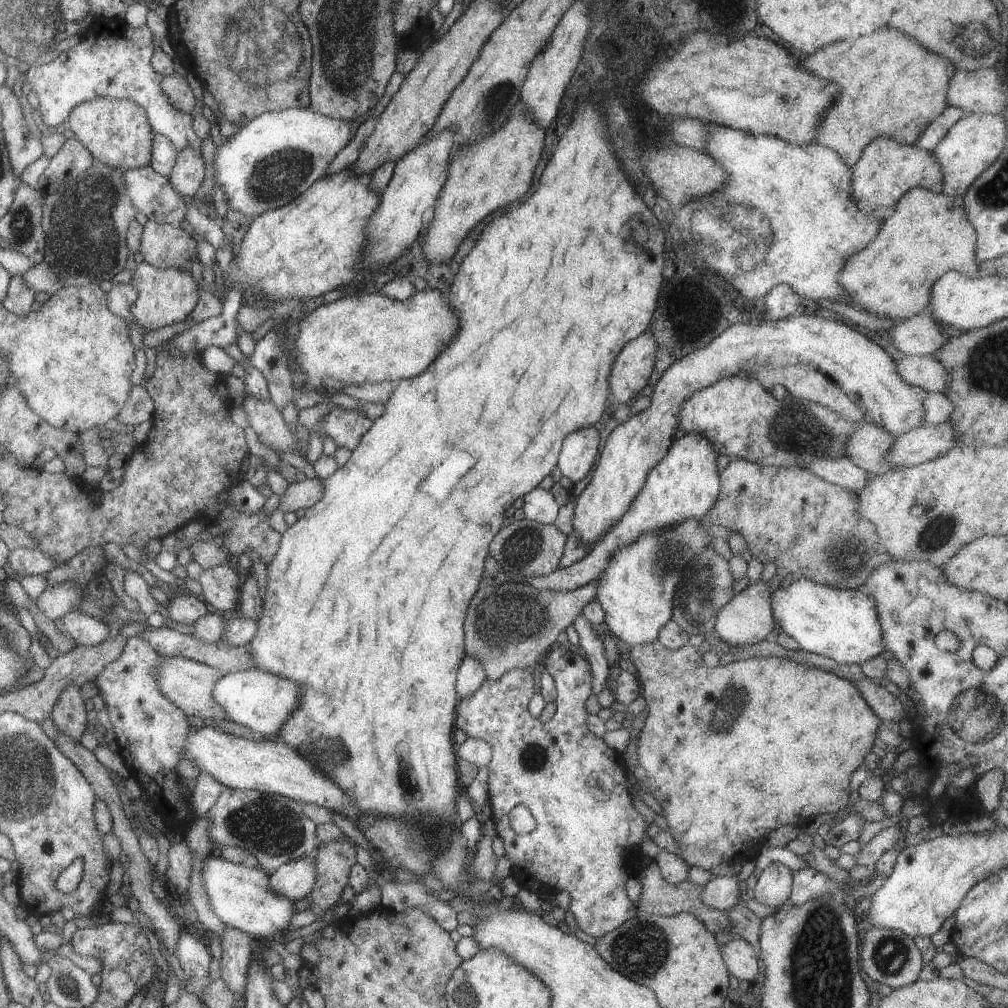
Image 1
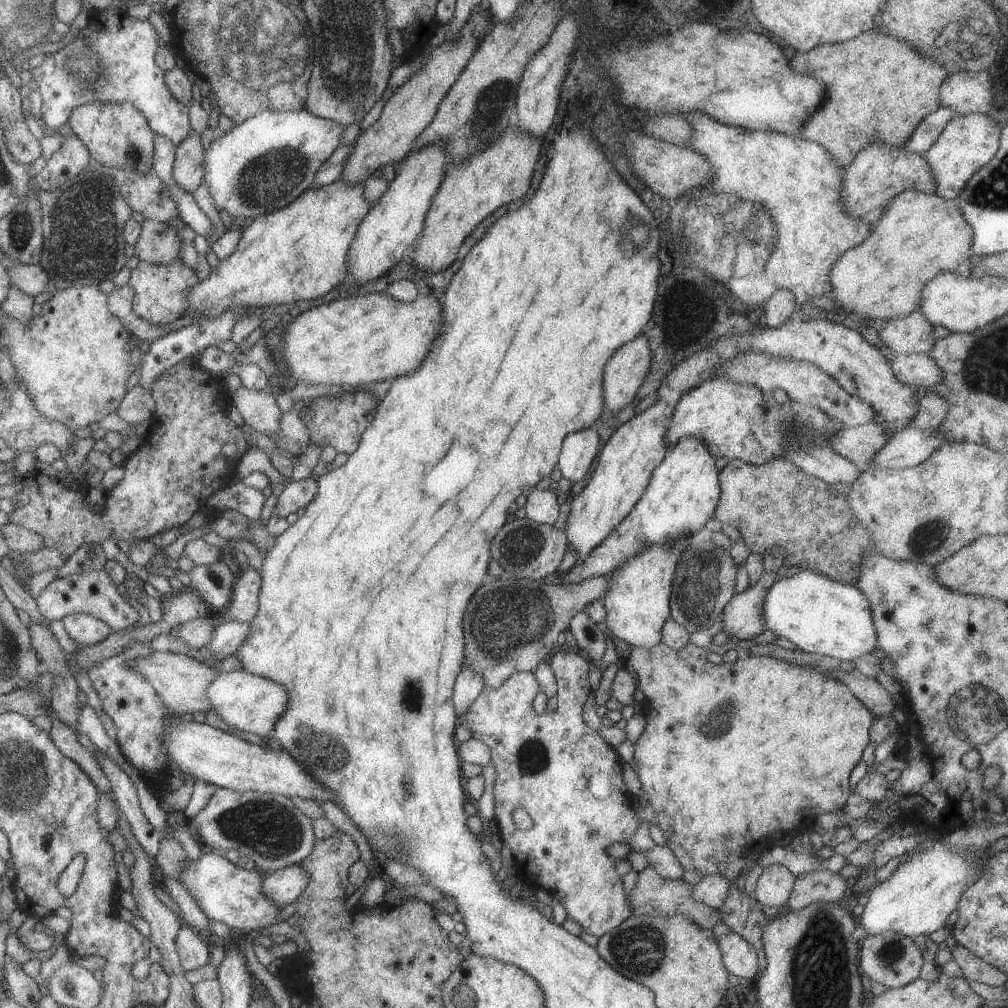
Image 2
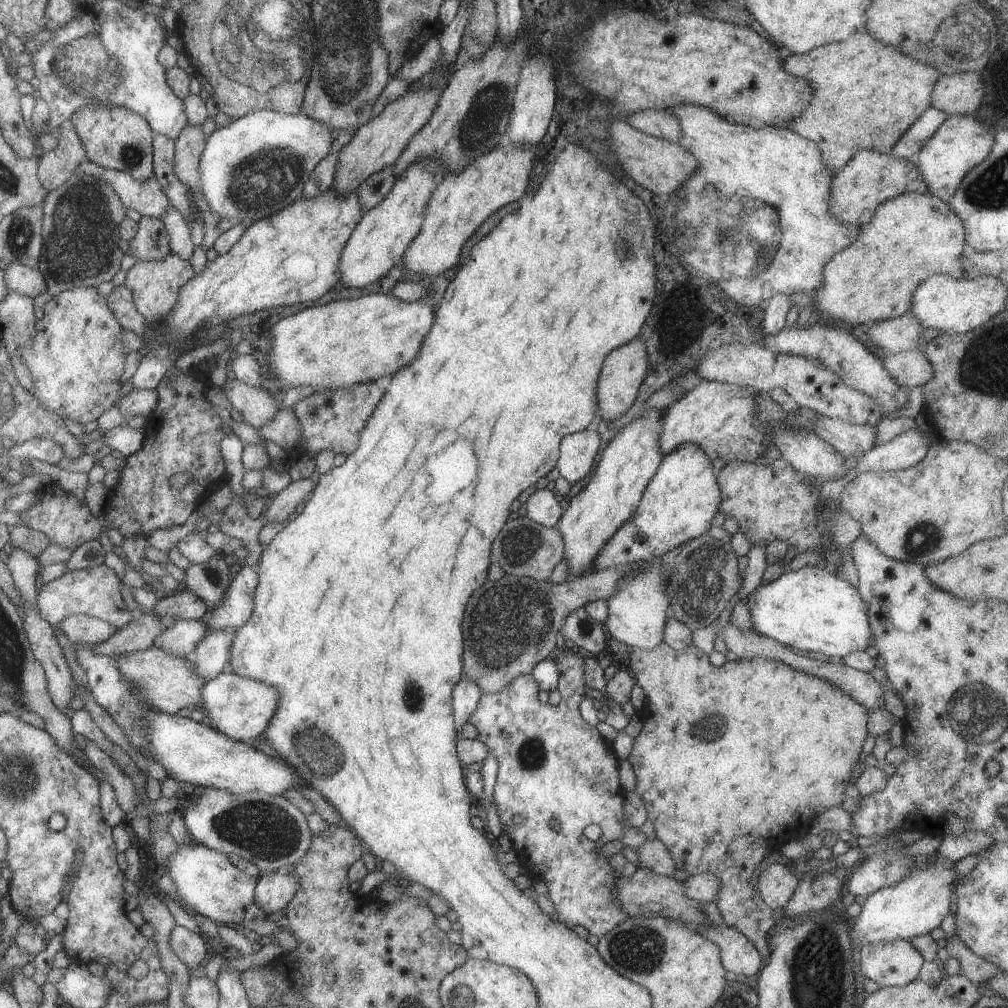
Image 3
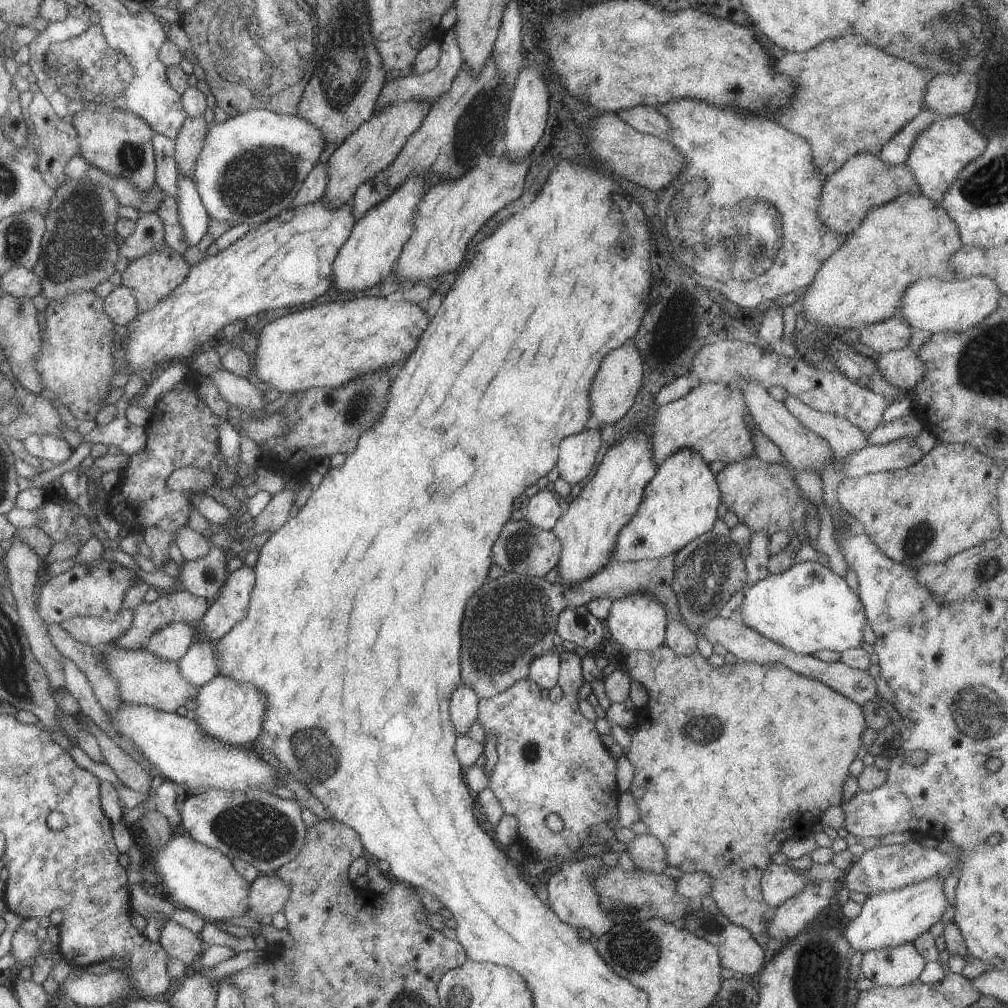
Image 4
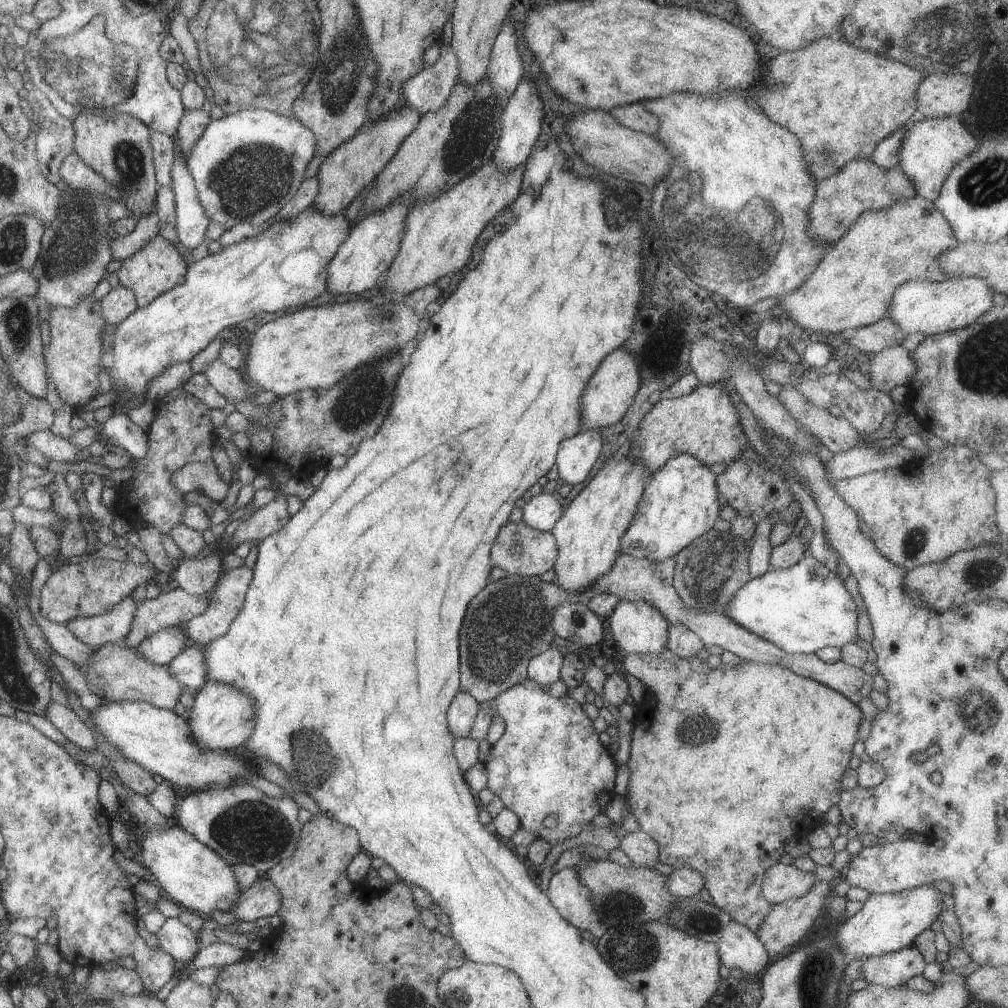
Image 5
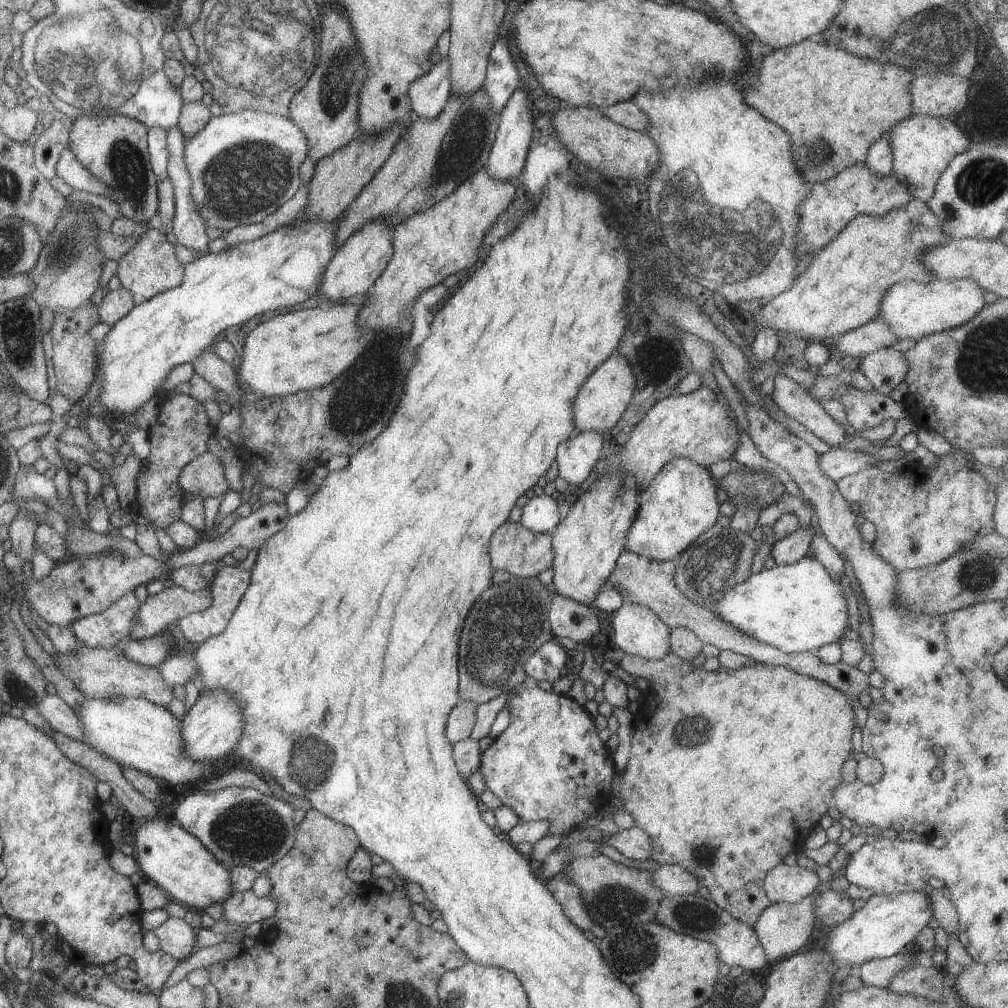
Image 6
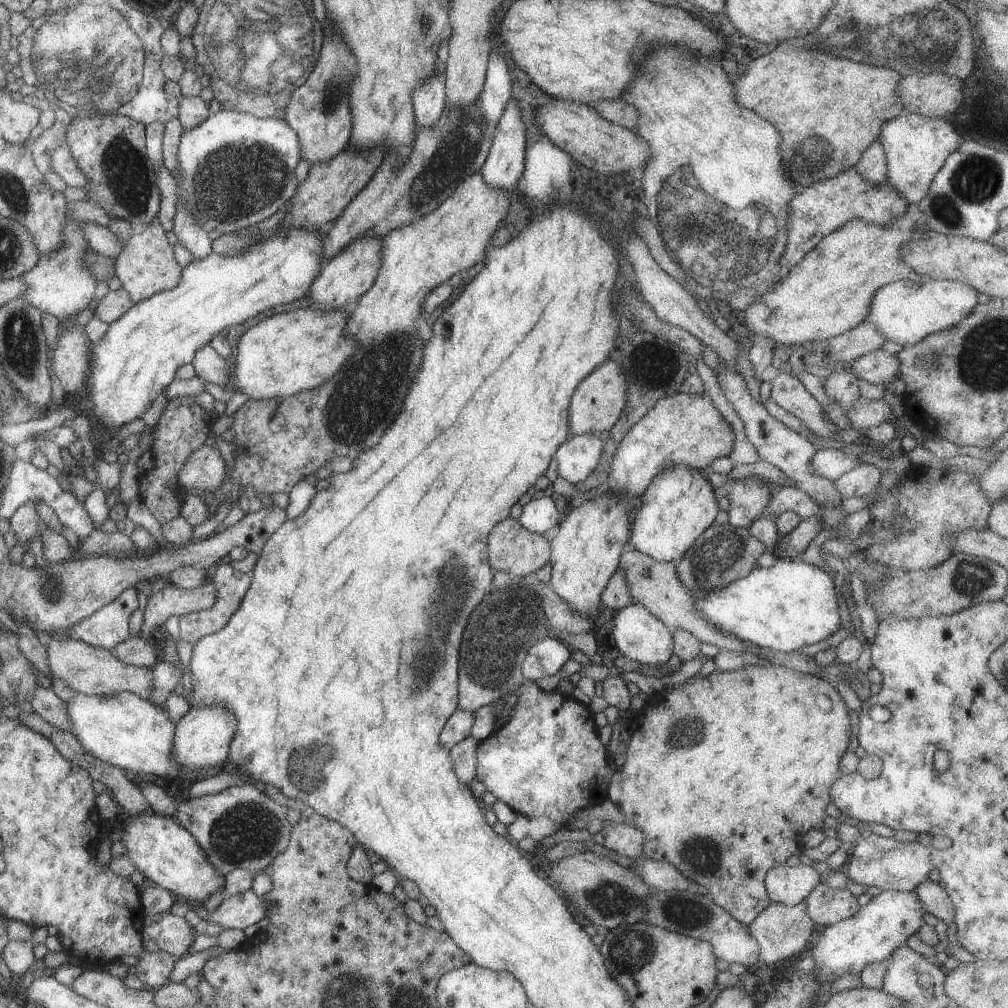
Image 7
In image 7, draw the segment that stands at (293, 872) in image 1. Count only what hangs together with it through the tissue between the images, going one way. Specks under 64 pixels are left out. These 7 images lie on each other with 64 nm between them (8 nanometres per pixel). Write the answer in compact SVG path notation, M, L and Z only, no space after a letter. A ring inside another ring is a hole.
M252 889L227 897L218 910L209 912L209 922L214 922L222 928L244 930L251 924L256 924L268 914L268 904L264 898L258 897Z

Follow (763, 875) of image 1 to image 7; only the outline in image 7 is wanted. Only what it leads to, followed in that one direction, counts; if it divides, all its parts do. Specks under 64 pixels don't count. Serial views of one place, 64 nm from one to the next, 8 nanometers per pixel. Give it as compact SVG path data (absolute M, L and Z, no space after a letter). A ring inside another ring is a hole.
M788 863L771 868L765 876L765 887L772 903L794 906L820 884L818 871L810 865L789 866Z

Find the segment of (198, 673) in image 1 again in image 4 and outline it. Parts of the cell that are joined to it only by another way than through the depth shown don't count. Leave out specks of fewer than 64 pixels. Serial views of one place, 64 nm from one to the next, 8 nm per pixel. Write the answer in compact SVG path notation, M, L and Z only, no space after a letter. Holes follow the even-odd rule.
M105 646L101 649L106 660L106 668L116 678L120 688L120 700L124 703L146 705L164 712L176 713L180 706L189 700L194 700L199 688L192 681L186 680L180 674L176 660L162 660L154 656L150 650L122 650L114 646Z

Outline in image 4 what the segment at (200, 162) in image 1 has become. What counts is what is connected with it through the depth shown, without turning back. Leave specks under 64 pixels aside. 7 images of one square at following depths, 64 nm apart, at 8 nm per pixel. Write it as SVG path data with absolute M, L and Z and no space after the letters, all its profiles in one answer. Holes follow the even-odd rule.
M204 116L200 118L187 117L186 122L180 127L175 138L175 159L178 172L194 180L194 166L196 158L200 156L208 132L208 122Z

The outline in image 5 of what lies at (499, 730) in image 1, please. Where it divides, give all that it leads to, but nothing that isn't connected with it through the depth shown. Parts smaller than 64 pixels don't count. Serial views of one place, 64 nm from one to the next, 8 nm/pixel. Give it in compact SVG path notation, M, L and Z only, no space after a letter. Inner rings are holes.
M567 649L564 653L564 662L561 668L561 679L567 686L567 694L555 698L552 694L544 692L542 685L530 678L523 679L512 688L505 690L490 702L480 706L492 714L492 720L503 719L505 730L494 746L485 762L488 772L487 787L501 798L504 806L514 812L519 818L522 828L528 832L537 832L536 840L544 840L552 848L565 840L582 832L589 832L594 828L593 819L598 814L604 814L606 807L614 800L614 782L616 780L617 762L607 747L602 745L599 732L594 721L582 711L581 705L569 696L569 691L582 683L584 678L584 662L582 654L576 649ZM549 814L558 816L558 826L545 827L544 818ZM578 865L562 868L555 873L550 879L547 893L552 906L568 924L601 937L607 927L592 906L592 892L580 882Z

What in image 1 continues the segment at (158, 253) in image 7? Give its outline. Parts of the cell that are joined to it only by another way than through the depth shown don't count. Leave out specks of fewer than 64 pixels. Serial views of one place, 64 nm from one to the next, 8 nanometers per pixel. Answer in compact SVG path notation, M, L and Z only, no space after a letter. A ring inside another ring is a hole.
M146 261L137 264L131 284L138 291L132 314L144 331L158 330L186 320L188 315L192 314L200 296L198 284L190 272L180 268L159 269Z

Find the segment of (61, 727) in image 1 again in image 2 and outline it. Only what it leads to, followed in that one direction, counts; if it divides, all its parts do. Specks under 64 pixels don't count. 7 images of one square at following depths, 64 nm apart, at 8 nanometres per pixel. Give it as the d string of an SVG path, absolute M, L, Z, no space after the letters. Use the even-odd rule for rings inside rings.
M32 621L28 626L32 646L40 658L44 671L54 676L54 692L52 692L51 709L64 724L68 724L76 731L78 716L82 712L82 706L78 698L80 688L78 682L68 666L66 666L65 651L58 643L48 626L42 626Z

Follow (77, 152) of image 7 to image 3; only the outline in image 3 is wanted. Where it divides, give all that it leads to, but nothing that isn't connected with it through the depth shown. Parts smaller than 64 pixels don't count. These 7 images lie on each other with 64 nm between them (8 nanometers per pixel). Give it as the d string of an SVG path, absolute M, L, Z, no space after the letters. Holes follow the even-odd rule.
M85 106L72 114L71 121L85 146L87 158L92 162L104 168L128 172L138 182L146 182L154 176L153 137L156 134L144 116L126 106Z

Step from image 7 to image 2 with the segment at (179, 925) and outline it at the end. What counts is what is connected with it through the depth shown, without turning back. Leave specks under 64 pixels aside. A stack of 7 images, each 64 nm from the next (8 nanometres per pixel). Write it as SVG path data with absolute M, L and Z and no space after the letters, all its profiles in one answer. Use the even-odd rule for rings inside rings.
M183 924L175 944L185 971L198 970L210 962L211 950L204 940L198 938L195 928Z

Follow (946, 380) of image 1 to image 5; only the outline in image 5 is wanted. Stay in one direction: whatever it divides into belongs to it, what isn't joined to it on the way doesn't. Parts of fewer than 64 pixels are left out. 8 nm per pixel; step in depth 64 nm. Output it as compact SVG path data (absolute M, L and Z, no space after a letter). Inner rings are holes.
M904 346L887 348L874 353L865 365L865 374L873 388L889 393L895 386L908 386L916 374L916 362Z

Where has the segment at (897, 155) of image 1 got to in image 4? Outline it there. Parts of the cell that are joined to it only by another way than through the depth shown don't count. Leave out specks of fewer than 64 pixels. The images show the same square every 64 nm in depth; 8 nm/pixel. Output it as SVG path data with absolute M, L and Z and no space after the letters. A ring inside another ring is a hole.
M864 152L849 158L842 168L826 179L820 194L818 216L822 224L836 234L854 232L868 212L882 204L888 204L903 194L920 195L920 184L905 163L888 164L879 155Z

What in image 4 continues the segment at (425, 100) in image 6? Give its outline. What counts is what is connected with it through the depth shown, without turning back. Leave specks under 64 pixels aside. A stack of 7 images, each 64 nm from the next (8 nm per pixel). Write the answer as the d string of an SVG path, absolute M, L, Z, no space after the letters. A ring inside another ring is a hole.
M456 26L450 28L450 30L444 30L438 41L441 44L441 56L438 65L430 72L424 72L424 74L418 74L418 76L412 74L412 76L408 75L387 81L379 94L379 100L376 101L375 112L380 112L386 105L394 101L428 100L428 102L434 103L440 96L444 96L444 92L449 90L454 77L460 72L460 68L465 62L463 61L458 40L456 40Z

